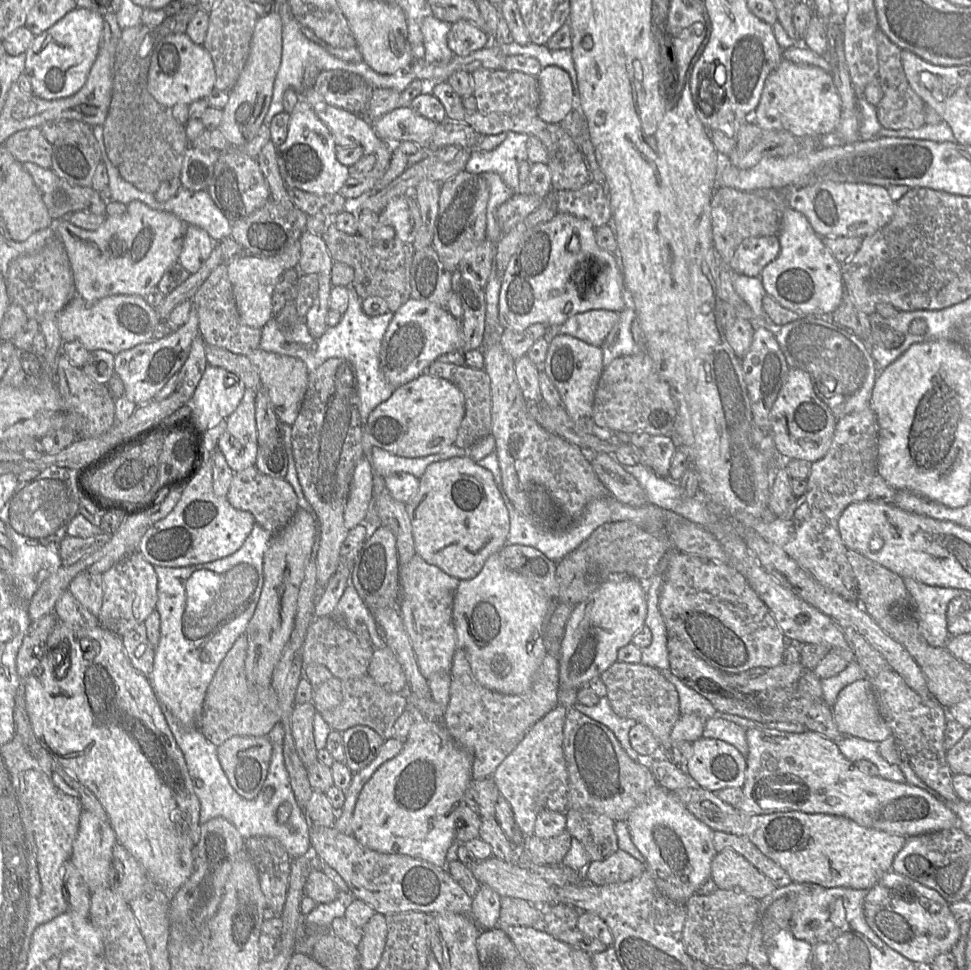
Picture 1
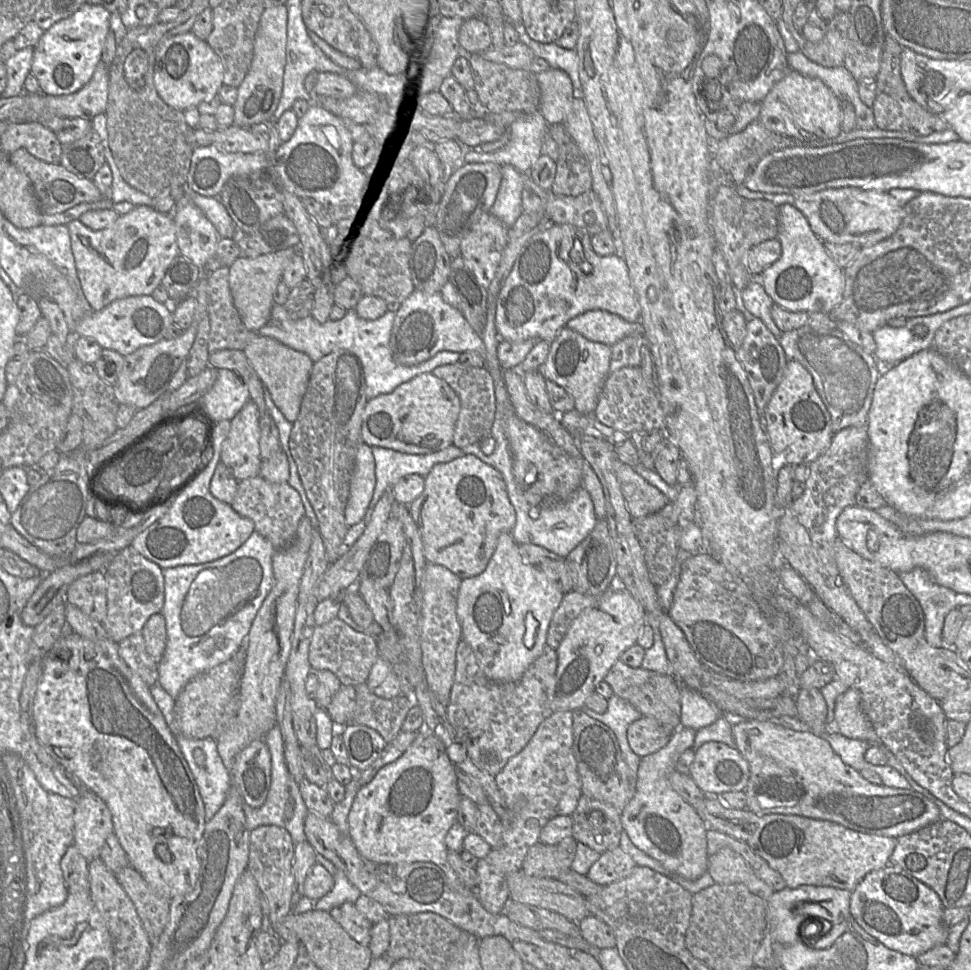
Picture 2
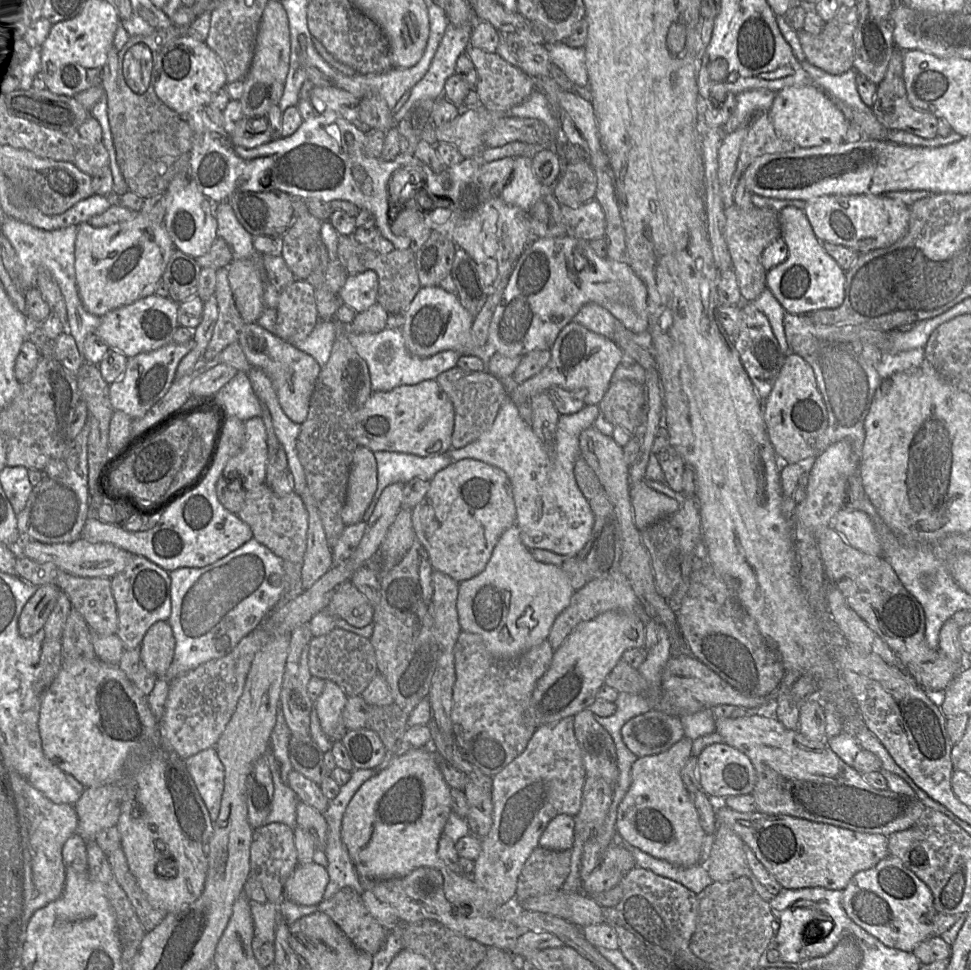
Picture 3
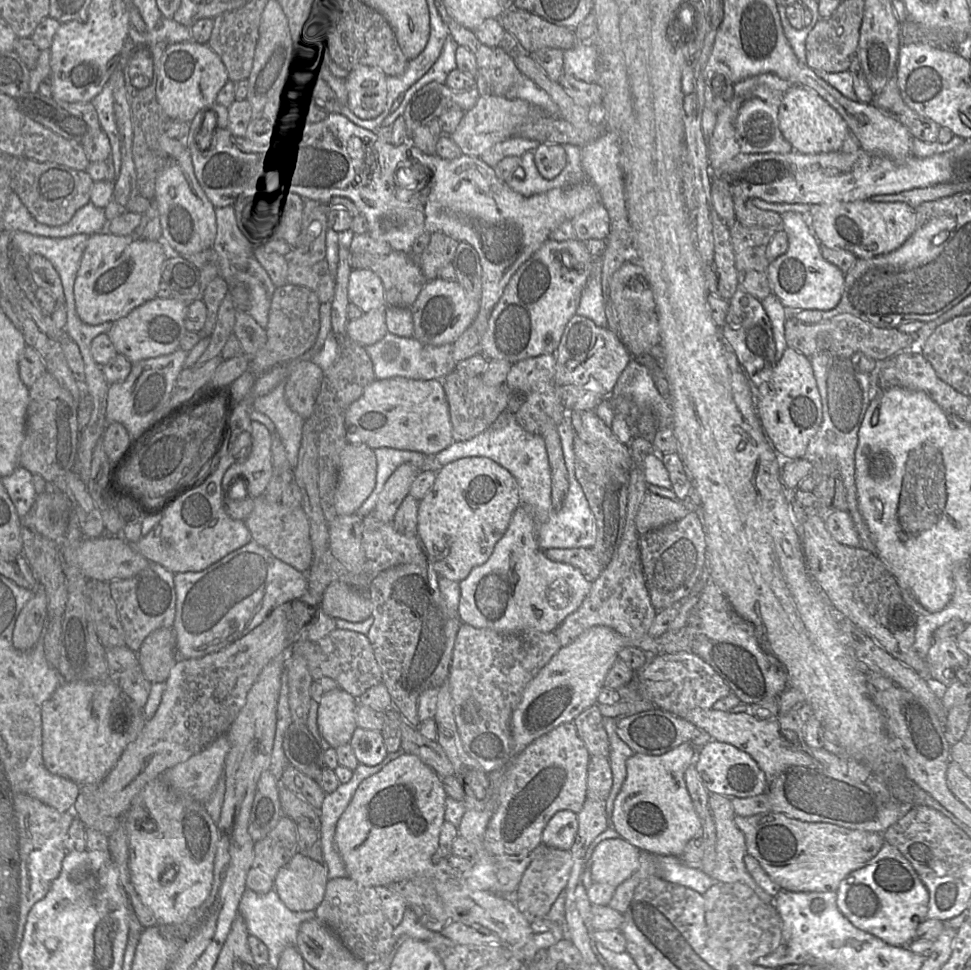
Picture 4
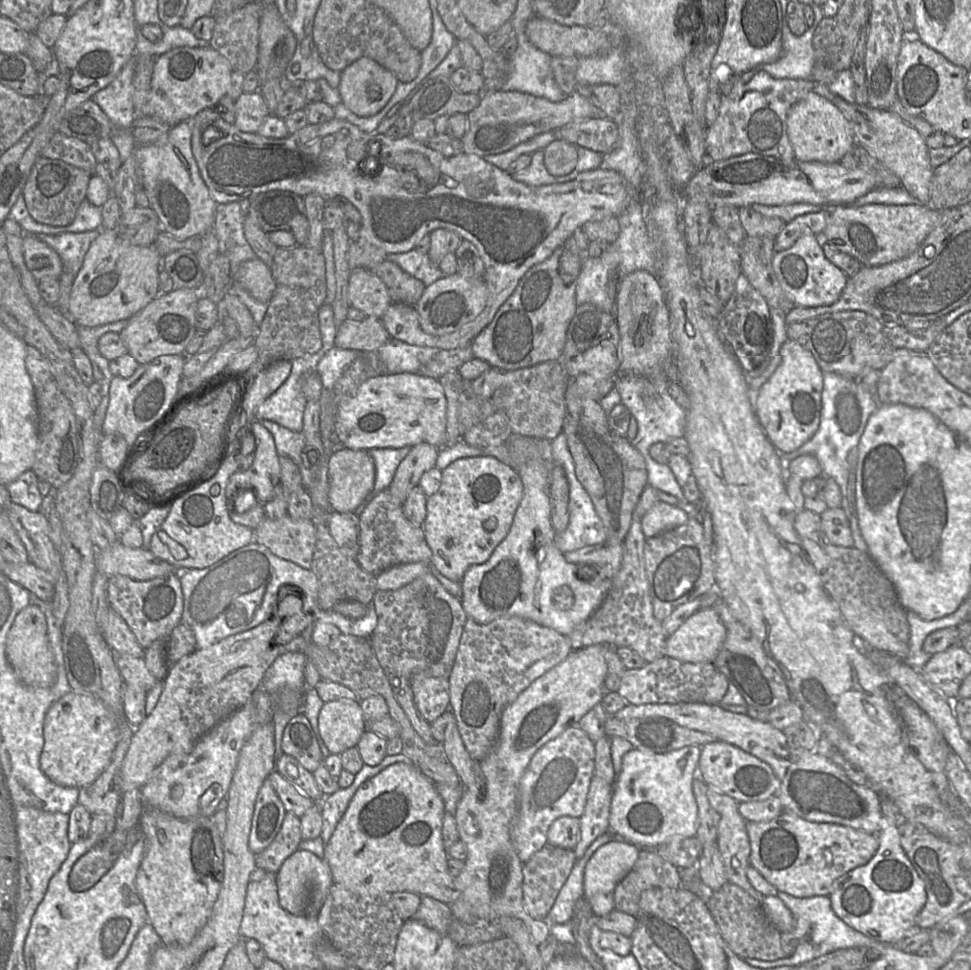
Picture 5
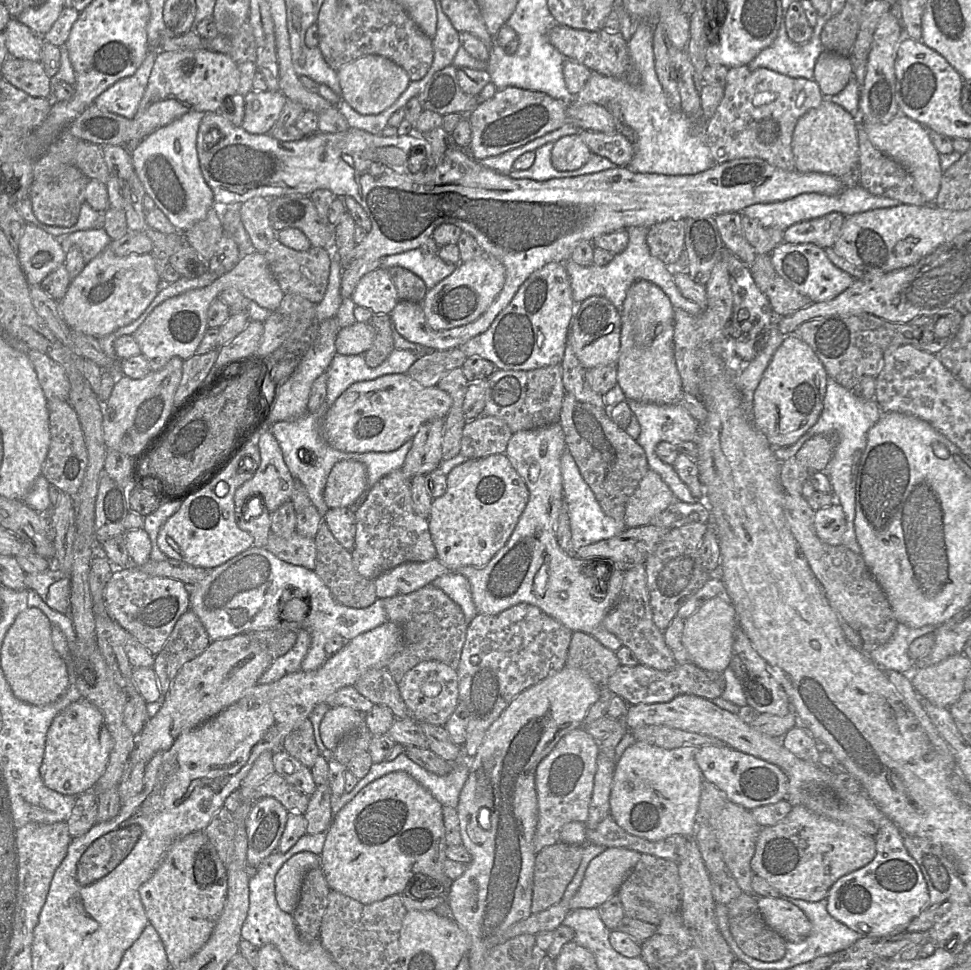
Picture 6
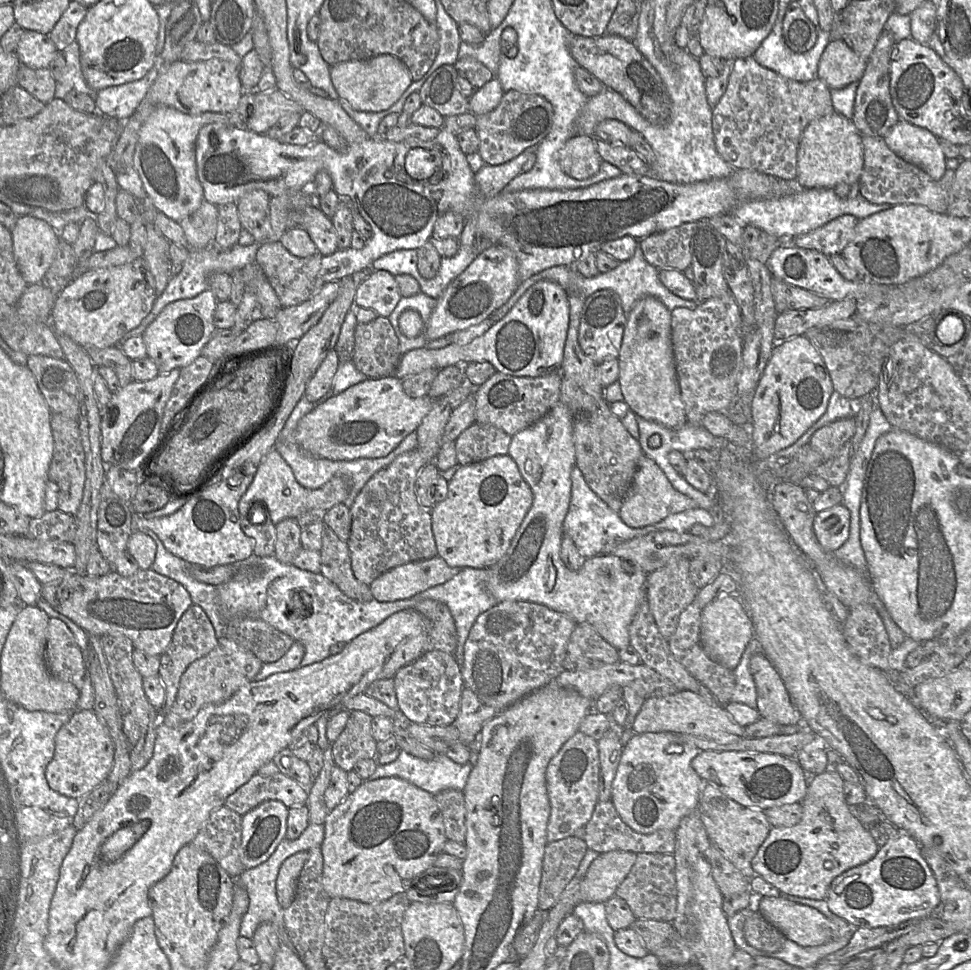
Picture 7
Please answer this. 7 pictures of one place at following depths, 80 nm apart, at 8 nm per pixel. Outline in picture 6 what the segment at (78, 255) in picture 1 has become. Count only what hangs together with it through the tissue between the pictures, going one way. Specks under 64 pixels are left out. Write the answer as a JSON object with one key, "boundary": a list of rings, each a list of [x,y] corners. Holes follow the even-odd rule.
{"boundary":[[[107,247],[86,264],[71,281],[64,297],[57,302],[62,318],[71,330],[100,339],[138,319],[159,292],[159,283],[160,276],[151,253],[120,257]]]}

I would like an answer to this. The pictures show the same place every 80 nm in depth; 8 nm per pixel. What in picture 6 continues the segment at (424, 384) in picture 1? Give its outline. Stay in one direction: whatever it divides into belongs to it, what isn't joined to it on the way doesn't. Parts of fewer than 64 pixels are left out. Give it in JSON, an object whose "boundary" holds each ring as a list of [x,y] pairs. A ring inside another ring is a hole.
{"boundary":[[[406,373],[387,374],[350,385],[325,411],[322,433],[332,447],[342,452],[390,452],[413,439],[426,422],[445,419],[451,406],[451,396],[437,386],[424,387]]]}

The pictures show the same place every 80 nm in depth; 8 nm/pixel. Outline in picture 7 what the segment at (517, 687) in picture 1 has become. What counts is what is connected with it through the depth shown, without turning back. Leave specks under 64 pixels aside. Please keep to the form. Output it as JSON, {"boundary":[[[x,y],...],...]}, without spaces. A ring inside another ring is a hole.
{"boundary":[[[559,401],[542,419],[540,419],[535,424],[514,434],[511,438],[511,443],[508,449],[508,455],[516,462],[522,477],[530,486],[533,493],[533,503],[531,508],[527,512],[525,518],[523,519],[519,529],[517,530],[510,544],[510,547],[505,553],[505,555],[502,557],[502,559],[499,562],[494,564],[492,567],[488,568],[489,569],[489,576],[487,579],[488,591],[495,598],[497,602],[528,601],[528,602],[533,602],[537,604],[542,604],[554,611],[567,614],[568,616],[572,617],[575,620],[576,624],[577,623],[590,624],[603,639],[605,639],[609,644],[614,646],[617,650],[620,650],[622,648],[629,646],[630,645],[629,626],[638,609],[640,602],[645,597],[647,574],[639,570],[638,568],[634,567],[632,564],[628,563],[627,561],[617,556],[614,556],[612,554],[597,555],[592,558],[586,558],[584,565],[579,570],[576,570],[576,571],[572,571],[568,569],[561,559],[561,540],[563,536],[563,524],[569,509],[569,504],[571,499],[571,471],[576,463],[575,447],[574,447],[574,441],[573,441],[572,420],[571,420],[569,410],[563,404],[563,402]]]}

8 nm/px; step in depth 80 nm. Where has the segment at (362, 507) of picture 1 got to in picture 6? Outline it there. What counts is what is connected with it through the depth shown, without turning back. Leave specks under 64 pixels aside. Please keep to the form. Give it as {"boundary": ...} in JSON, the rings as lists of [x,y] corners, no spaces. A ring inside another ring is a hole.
{"boundary":[[[343,460],[337,462],[329,473],[323,496],[329,509],[350,508],[367,493],[365,465],[358,461]]]}

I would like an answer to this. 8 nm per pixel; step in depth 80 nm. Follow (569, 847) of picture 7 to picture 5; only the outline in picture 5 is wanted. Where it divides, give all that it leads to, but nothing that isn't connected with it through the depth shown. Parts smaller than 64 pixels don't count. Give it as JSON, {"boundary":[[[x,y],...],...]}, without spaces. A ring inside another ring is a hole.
{"boundary":[[[544,845],[523,866],[523,907],[532,919],[546,919],[559,891],[568,879],[577,858],[573,849]]]}

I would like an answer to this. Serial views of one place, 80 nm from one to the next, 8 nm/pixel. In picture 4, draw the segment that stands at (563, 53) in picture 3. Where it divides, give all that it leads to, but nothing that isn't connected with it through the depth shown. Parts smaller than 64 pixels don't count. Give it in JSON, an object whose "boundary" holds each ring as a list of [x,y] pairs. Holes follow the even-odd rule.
{"boundary":[[[578,43],[575,47],[564,50],[564,74],[587,83],[597,79],[598,51],[593,43]]]}

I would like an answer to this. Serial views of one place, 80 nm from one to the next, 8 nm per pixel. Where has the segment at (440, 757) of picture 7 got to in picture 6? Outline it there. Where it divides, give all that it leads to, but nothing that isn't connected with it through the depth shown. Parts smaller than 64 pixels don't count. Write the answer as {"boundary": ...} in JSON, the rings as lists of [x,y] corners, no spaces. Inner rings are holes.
{"boundary":[[[404,752],[396,757],[393,761],[383,760],[380,763],[373,763],[369,772],[365,777],[358,780],[355,787],[350,792],[345,792],[337,798],[333,798],[331,795],[331,810],[332,819],[362,788],[371,783],[372,781],[394,771],[404,771],[414,778],[419,784],[426,788],[430,794],[437,800],[442,806],[457,807],[458,800],[465,781],[468,778],[470,772],[470,760],[467,759],[466,754],[463,752],[460,757],[460,761],[452,763],[451,770],[447,775],[439,776],[431,773],[415,762],[413,762]]]}

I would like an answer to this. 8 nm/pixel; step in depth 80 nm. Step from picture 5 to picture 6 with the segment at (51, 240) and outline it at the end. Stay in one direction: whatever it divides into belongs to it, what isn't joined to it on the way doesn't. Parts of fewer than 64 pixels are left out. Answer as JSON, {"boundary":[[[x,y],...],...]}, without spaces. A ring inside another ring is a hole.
{"boundary":[[[103,227],[69,233],[59,240],[65,250],[72,246],[78,247],[86,263],[105,250],[112,242]]]}

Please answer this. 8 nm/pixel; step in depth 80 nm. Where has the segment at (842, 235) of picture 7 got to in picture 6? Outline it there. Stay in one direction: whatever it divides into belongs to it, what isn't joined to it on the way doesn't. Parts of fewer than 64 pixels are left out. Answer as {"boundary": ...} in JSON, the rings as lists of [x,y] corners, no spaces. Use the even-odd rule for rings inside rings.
{"boundary":[[[829,213],[819,218],[796,223],[783,231],[783,241],[788,244],[815,244],[833,248],[837,241],[846,216]]]}

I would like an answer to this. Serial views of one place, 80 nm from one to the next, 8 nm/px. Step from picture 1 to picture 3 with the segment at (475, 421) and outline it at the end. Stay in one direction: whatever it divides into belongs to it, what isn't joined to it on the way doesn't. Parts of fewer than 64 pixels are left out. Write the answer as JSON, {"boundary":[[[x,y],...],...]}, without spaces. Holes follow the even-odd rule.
{"boundary":[[[456,366],[441,373],[436,380],[454,406],[455,425],[452,435],[452,448],[456,449],[470,444],[490,429],[502,403],[508,396],[502,381],[486,369],[471,371]]]}

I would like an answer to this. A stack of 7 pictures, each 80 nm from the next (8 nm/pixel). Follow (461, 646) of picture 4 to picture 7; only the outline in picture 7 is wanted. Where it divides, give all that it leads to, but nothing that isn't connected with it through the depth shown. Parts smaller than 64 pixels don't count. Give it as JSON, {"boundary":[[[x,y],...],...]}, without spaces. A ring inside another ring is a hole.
{"boundary":[[[528,601],[497,602],[477,617],[464,644],[461,667],[464,687],[472,690],[485,705],[498,712],[508,708],[534,690],[552,683],[565,670],[563,660],[575,626],[572,617],[542,604]]]}

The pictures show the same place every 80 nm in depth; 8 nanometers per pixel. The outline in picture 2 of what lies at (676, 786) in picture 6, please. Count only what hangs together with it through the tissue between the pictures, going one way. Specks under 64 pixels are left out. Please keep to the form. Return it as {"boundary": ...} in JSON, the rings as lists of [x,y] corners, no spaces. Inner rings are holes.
{"boundary":[[[679,727],[663,748],[640,759],[635,794],[620,814],[623,829],[637,848],[659,861],[669,873],[689,880],[695,880],[707,871],[708,827],[671,787],[669,776],[676,769],[681,753],[693,746],[695,735],[695,730]]]}

